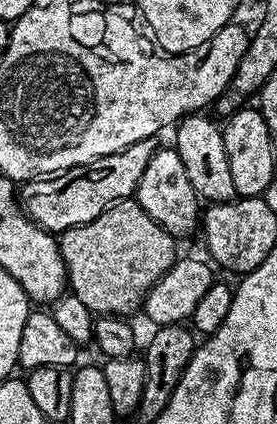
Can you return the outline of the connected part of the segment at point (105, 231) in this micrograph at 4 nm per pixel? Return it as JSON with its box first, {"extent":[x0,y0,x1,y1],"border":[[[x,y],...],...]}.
{"extent":[58,200,178,316],"border":[[[135,200],[116,202],[94,220],[63,231],[58,241],[71,293],[96,316],[129,316],[135,310],[137,313],[150,287],[178,257],[177,239],[167,234]]]}

